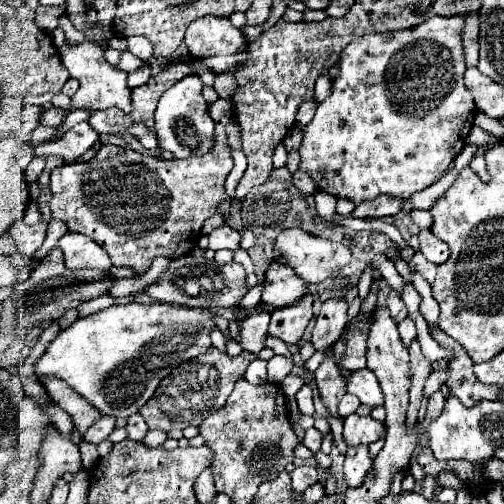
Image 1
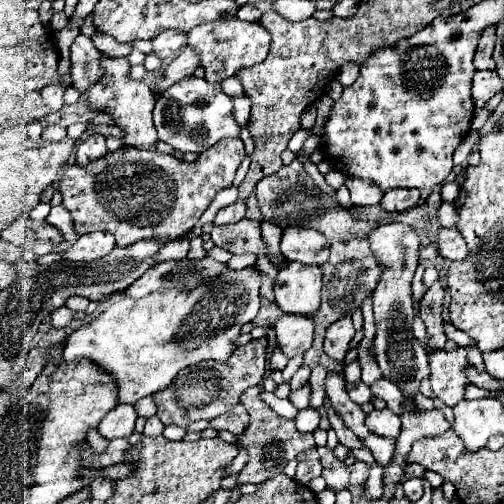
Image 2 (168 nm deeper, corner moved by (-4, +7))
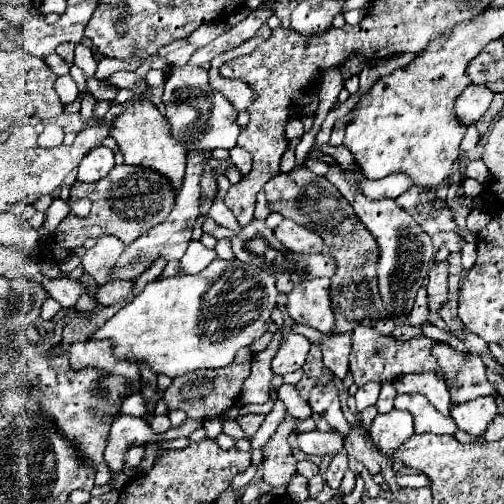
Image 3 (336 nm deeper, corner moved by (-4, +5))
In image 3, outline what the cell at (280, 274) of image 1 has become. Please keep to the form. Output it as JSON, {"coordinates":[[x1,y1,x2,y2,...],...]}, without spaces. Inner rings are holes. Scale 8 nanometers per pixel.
{"coordinates":[[329,278,301,280,287,294,287,312,297,324,311,326,323,334,333,330,335,318,329,302]]}

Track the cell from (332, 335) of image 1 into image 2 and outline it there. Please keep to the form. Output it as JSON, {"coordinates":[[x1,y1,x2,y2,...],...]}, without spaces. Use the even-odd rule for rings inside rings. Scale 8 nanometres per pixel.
{"coordinates":[[343,316,334,322,326,331,323,350,335,362,343,364,343,358,349,350,349,342,355,336,355,328,351,324,351,316]]}

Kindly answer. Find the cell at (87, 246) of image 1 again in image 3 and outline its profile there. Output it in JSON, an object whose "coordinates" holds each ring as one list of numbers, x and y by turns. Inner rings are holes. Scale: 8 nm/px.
{"coordinates":[[109,234,101,236,97,238,97,244,93,248,85,250,81,258,81,266,93,278,109,278,111,266,117,262,119,252,123,252,123,248,125,244,115,236,109,236]]}

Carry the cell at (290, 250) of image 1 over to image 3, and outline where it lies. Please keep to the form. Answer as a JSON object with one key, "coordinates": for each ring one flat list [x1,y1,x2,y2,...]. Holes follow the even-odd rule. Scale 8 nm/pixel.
{"coordinates":[[283,220,277,228,275,228,275,238,291,252,295,254,321,254,323,252,323,238,299,224,295,224,293,220]]}

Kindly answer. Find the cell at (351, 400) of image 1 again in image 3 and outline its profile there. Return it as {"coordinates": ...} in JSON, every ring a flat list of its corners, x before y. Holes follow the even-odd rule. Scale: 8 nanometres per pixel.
{"coordinates":[[367,382,365,386,361,386,357,392,355,392,355,402,357,402,357,412,365,410,367,406,373,406,377,402,377,396,379,396,379,390,381,390,381,384,379,382]]}

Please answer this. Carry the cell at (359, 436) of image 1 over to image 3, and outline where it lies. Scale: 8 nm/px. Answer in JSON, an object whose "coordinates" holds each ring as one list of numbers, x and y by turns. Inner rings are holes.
{"coordinates":[[401,410,377,414,369,430,371,440,381,448,383,454,395,452,395,448,401,446,411,434,413,434,413,418,411,414]]}

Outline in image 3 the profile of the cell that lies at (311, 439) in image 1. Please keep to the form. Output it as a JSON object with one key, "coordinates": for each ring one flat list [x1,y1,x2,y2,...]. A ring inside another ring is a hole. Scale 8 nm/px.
{"coordinates":[[335,430,331,432,303,432,297,434,297,444,305,454,315,454,315,456,323,456,323,454,335,454,335,450,339,450,343,446,343,436,335,434]]}

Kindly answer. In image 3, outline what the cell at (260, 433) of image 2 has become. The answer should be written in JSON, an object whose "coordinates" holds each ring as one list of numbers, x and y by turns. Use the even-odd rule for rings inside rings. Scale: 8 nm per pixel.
{"coordinates":[[285,416,285,420,277,426,275,434,263,448,263,482,269,486,287,486,291,476,295,476,295,458,291,454,291,434,295,434,297,420,293,416]]}

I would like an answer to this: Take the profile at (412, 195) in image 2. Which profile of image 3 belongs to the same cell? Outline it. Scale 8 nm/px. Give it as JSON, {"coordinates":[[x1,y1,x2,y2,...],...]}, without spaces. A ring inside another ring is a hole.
{"coordinates":[[411,186,411,188,409,188,407,192,403,192,395,202,397,202,405,212,409,212,409,214,413,216,413,220,415,220,429,236,433,236,433,234,437,234,437,232,443,232,443,230,457,230,457,224,453,222,451,210,447,208,447,204,445,204,445,208,443,208,443,202,435,196,435,192,433,192,431,188]]}

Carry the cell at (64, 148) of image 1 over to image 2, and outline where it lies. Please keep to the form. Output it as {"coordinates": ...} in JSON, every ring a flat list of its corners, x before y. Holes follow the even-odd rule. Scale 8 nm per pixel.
{"coordinates":[[93,134,89,140,79,142,77,146,77,164,91,164,93,160,103,158,103,154,107,154,107,146,105,146,105,136,101,134]]}

